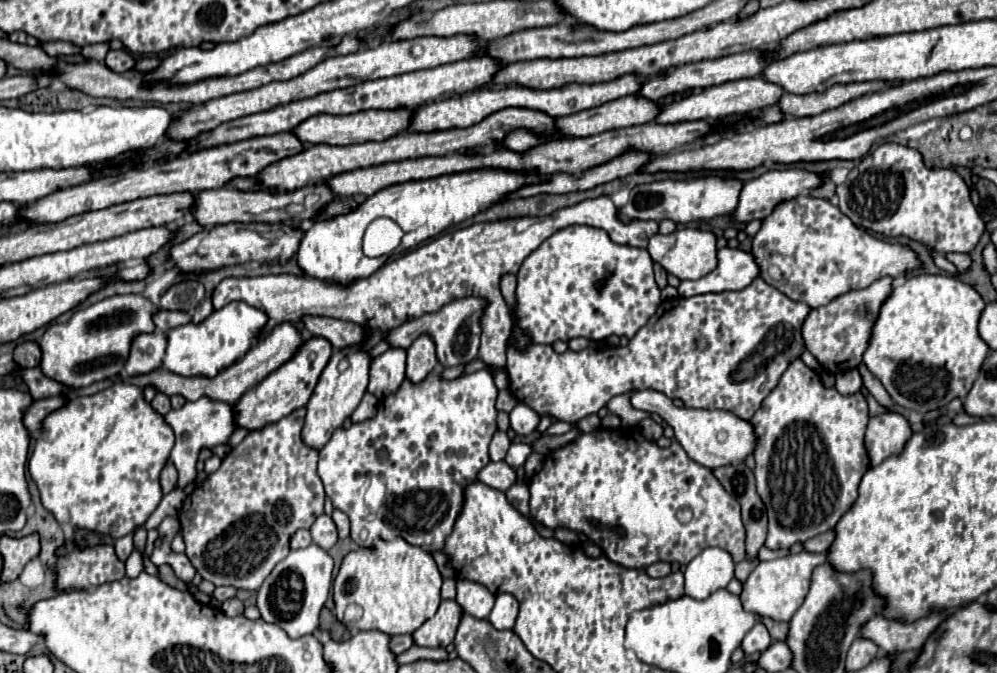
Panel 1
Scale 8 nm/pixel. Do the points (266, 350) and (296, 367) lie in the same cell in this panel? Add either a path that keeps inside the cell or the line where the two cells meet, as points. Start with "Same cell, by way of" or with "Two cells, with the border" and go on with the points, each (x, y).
Two cells, with the border (239, 398), (247, 390), (262, 382), (271, 372), (275, 372), (283, 364), (289, 362), (297, 353), (297, 350), (305, 344), (307, 336)

